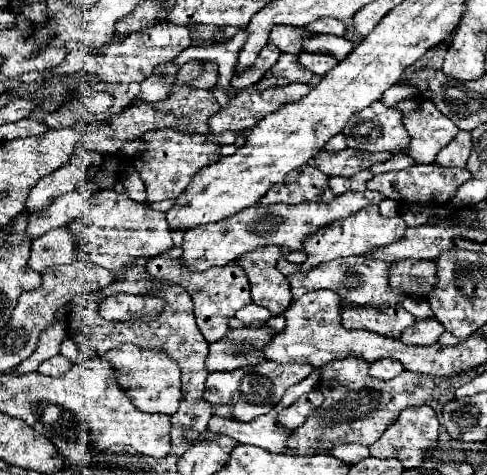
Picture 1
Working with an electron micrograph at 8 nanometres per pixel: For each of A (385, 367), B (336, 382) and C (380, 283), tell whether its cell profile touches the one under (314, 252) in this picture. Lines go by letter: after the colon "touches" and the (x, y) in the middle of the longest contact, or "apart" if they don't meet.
A: apart
B: apart
C: touches (326, 261)

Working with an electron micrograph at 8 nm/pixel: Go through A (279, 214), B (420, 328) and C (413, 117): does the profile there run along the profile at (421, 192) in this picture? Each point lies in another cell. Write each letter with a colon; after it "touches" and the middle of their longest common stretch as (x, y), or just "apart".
A: touches (377, 191)
B: apart
C: touches (424, 163)

